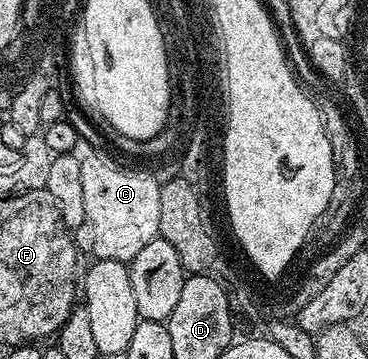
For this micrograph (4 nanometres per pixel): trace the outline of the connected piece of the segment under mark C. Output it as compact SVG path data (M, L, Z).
M83 154L81 158L82 199L85 200L86 225L91 226L91 250L98 260L117 260L131 263L149 244L149 240L159 237L159 221L161 220L161 185L147 170L130 170L122 166L118 157L107 154Z

